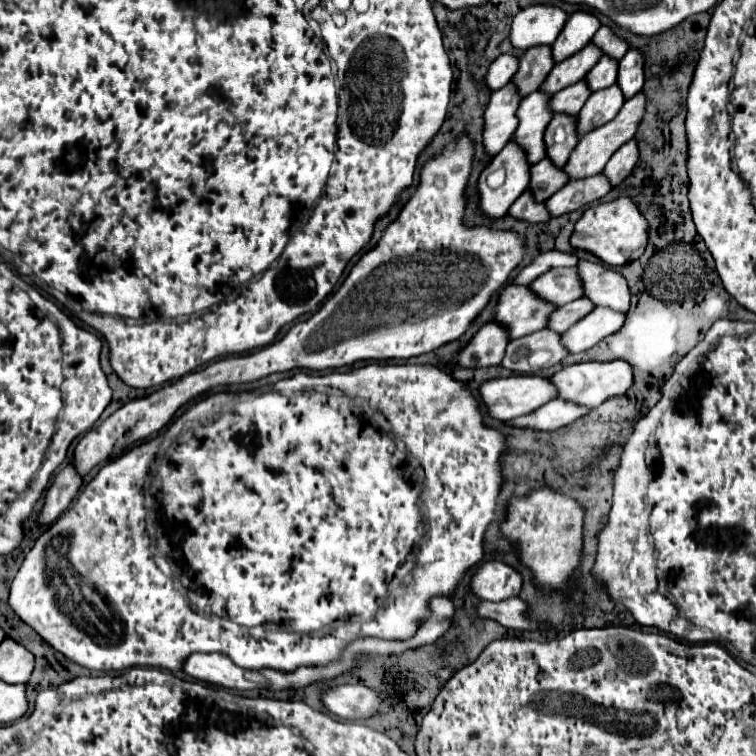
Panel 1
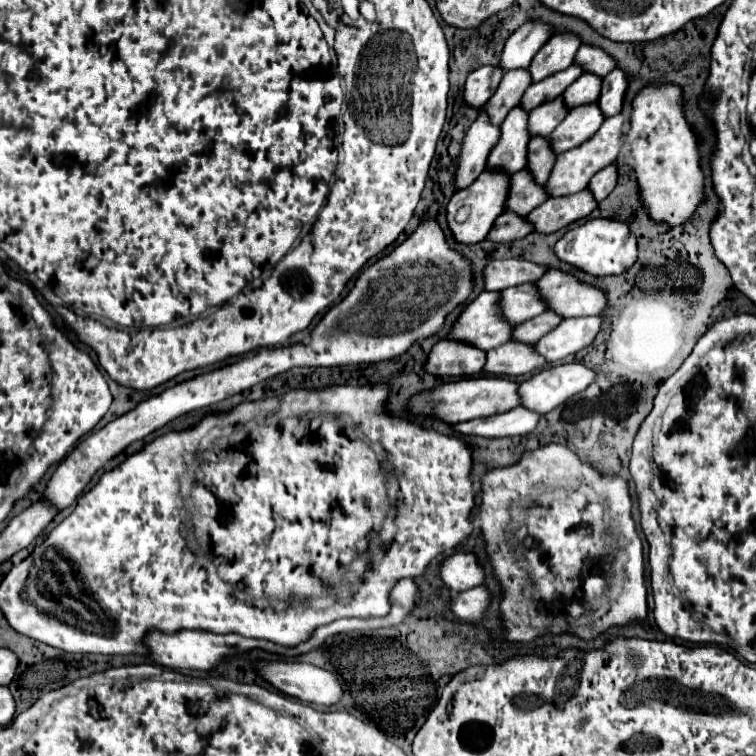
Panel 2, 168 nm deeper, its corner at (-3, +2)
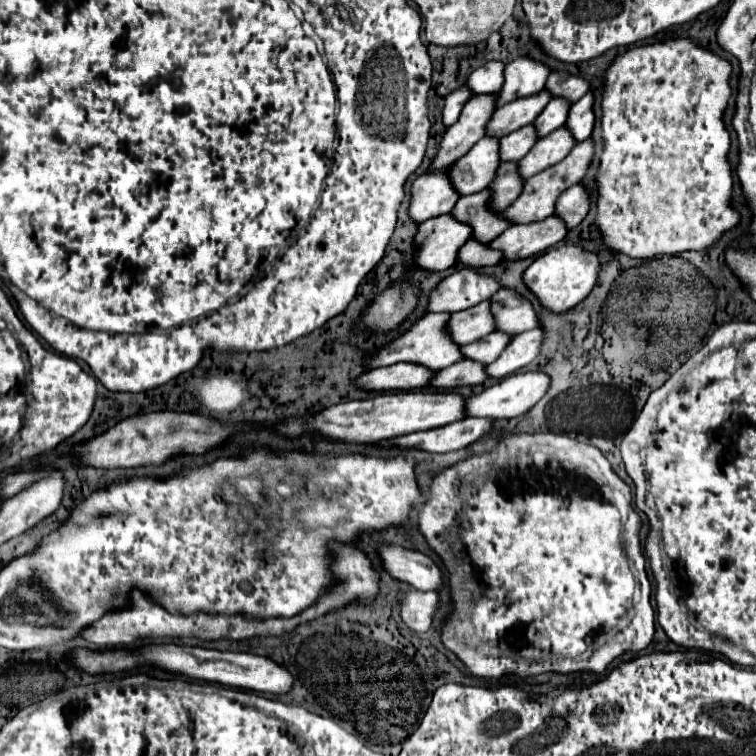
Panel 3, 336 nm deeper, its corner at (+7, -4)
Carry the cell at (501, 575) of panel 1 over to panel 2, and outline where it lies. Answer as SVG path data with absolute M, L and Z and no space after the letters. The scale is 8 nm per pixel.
M454 553L446 557L438 567L438 575L452 591L472 589L484 581L484 571L476 563L476 557L470 553Z

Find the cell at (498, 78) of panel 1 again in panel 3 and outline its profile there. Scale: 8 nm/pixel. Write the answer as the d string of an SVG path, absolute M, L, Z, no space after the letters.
M466 85L458 87L456 91L452 91L448 97L446 97L446 103L444 103L444 113L442 113L442 121L446 127L454 125L460 117L460 111L464 107L464 103L472 97L470 89L466 89Z

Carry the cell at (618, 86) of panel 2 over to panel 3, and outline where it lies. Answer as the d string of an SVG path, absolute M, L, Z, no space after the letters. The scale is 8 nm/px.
M588 91L582 99L578 99L572 107L570 107L570 117L566 121L566 127L572 131L576 141L584 141L590 137L592 129L594 129L594 93Z

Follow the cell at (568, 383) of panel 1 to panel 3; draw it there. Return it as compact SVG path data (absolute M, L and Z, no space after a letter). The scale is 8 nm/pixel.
M528 371L528 373L518 373L512 377L502 379L500 383L488 387L480 395L474 395L466 403L466 415L468 417L492 417L492 419L512 419L528 413L532 405L536 405L546 391L550 389L550 377L542 371Z

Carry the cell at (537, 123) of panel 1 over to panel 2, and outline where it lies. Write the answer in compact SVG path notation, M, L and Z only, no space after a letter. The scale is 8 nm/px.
M514 107L500 127L500 139L488 155L488 171L504 171L508 175L524 169L524 151L528 147L528 113Z

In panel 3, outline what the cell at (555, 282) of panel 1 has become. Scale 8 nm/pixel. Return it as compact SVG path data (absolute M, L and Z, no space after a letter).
M482 301L470 309L454 313L448 329L458 345L468 345L470 341L478 341L490 335L496 331L494 315L490 313L490 301Z

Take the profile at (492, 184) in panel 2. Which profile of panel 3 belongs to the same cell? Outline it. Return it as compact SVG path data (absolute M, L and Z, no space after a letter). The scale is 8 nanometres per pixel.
M440 215L420 223L416 235L416 265L428 271L442 271L456 263L458 249L470 239L470 227L454 217Z

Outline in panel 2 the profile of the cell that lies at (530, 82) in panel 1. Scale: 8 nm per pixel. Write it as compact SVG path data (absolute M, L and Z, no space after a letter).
M526 69L504 73L504 77L502 77L496 93L492 95L492 99L488 99L478 111L484 111L492 125L502 125L508 111L518 105L518 101L522 99L522 95L530 83L532 81L528 79Z

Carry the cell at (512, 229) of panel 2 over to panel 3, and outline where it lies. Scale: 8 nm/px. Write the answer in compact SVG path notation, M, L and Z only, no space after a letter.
M466 241L458 253L458 261L468 263L472 267L486 267L486 265L496 265L502 261L502 251L492 249L490 245L482 245L480 241Z

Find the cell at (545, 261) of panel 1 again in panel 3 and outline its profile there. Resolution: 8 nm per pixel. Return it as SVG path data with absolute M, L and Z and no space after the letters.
M472 267L460 269L446 277L430 295L428 311L448 311L456 313L490 299L502 285L498 285L490 275L480 273Z

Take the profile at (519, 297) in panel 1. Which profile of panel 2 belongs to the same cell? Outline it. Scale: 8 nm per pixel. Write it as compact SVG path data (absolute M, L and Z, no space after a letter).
M480 293L472 303L462 309L446 339L460 341L482 351L490 351L492 347L508 343L514 325L506 325L500 319L500 309L496 307L498 297L498 293Z

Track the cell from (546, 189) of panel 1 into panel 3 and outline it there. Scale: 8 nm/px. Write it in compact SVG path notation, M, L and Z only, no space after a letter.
M490 189L460 197L458 205L452 209L452 215L458 221L468 223L474 229L474 239L482 243L490 243L506 227L510 227L510 221L502 219L498 211L490 209Z

